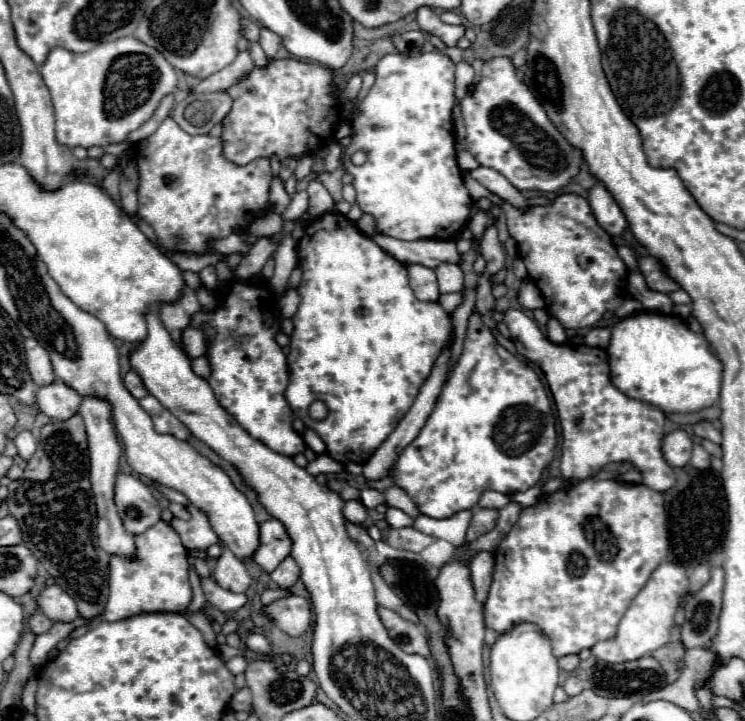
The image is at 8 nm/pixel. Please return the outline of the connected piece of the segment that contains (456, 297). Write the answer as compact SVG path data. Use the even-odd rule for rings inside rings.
M443 293L439 297L439 303L447 313L453 313L453 309L461 303L461 293Z

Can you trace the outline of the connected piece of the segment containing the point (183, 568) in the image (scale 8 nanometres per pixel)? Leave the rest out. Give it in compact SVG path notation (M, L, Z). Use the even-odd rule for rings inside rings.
M157 521L153 529L147 529L141 535L135 535L137 545L137 561L121 561L121 557L109 559L109 599L101 615L97 615L91 623L97 621L121 621L141 613L183 613L191 603L191 585L189 585L189 561L187 549L181 545L181 537L173 533L173 527L167 521Z

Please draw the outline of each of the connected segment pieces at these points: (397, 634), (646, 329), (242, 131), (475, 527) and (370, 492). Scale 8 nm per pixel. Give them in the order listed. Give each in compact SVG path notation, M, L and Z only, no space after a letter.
M379 607L379 615L381 615L383 625L389 631L389 637L405 653L417 653L417 655L423 655L423 657L427 657L431 653L429 641L427 641L427 635L425 635L425 629L423 629L421 623L415 625L407 619L399 617L395 611L385 609L385 607Z
M641 311L637 315L617 321L615 327L611 329L611 341L607 347L607 355L609 355L613 385L627 397L651 403L659 407L663 413L699 411L699 409L711 407L719 397L723 365L709 349L709 343L705 341L705 337L701 333L693 333L681 317L677 321L671 315L657 315L657 313Z
M271 59L265 67L253 67L249 71L249 77L243 77L225 93L233 97L233 109L221 121L223 153L225 157L229 157L229 161L237 165L247 165L249 161L255 161L261 157L265 159L279 157L279 161L285 161L287 157L301 159L309 153L315 155L335 137L337 125L341 121L343 103L341 103L341 91L337 85L337 75L329 73L329 69L325 69L323 65L309 63L309 61Z
M477 507L473 509L473 519L467 529L467 541L475 541L477 537L489 533L497 523L497 509L485 509Z
M363 489L363 491L361 491L361 503L363 503L365 507L373 509L373 507L377 507L379 503L385 503L385 495L383 495L383 491L379 491L379 489Z

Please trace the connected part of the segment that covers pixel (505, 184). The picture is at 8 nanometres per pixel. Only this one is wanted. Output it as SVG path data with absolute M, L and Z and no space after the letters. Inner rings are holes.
M477 167L473 171L469 171L469 175L473 179L477 179L483 187L487 187L491 193L499 195L501 199L505 199L507 203L519 207L519 209L527 209L527 199L501 175L497 173L495 169L489 169L489 167Z

